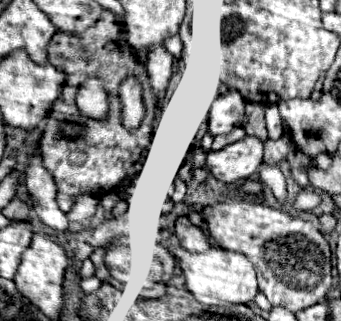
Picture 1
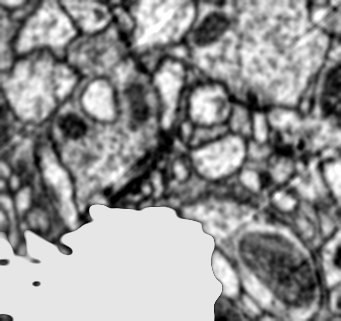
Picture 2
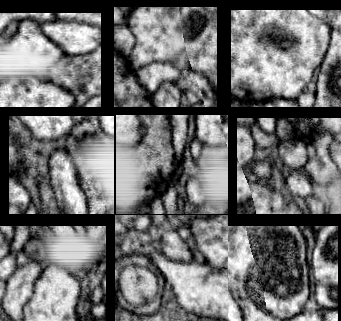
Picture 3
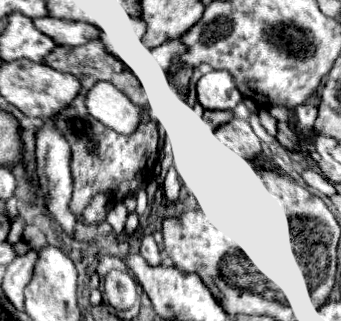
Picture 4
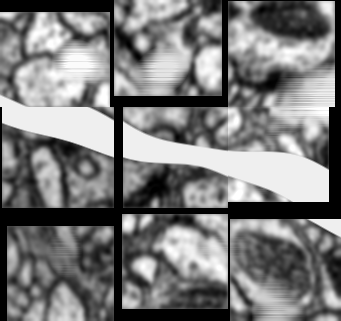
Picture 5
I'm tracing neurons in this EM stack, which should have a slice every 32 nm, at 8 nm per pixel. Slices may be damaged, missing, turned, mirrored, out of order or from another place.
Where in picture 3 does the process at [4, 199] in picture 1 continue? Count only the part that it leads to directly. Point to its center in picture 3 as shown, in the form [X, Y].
[23, 236]

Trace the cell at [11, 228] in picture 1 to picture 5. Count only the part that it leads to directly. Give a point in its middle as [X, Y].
[32, 319]

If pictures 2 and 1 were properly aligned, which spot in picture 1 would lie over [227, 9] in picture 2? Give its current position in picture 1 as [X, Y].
[243, 13]

